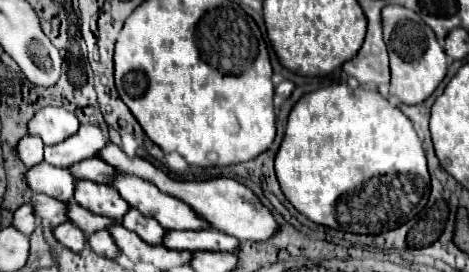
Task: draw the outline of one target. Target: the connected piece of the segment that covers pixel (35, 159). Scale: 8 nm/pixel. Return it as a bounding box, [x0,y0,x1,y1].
[19,136,43,168]

